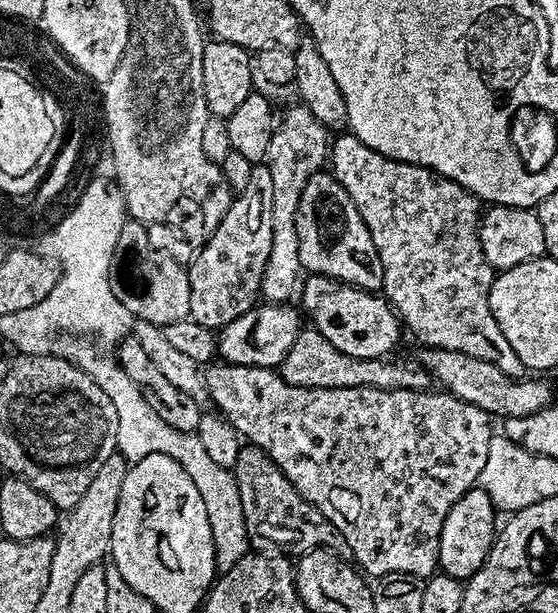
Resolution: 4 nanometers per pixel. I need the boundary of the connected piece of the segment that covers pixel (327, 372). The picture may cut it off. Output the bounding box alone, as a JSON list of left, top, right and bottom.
[278,327,430,389]

